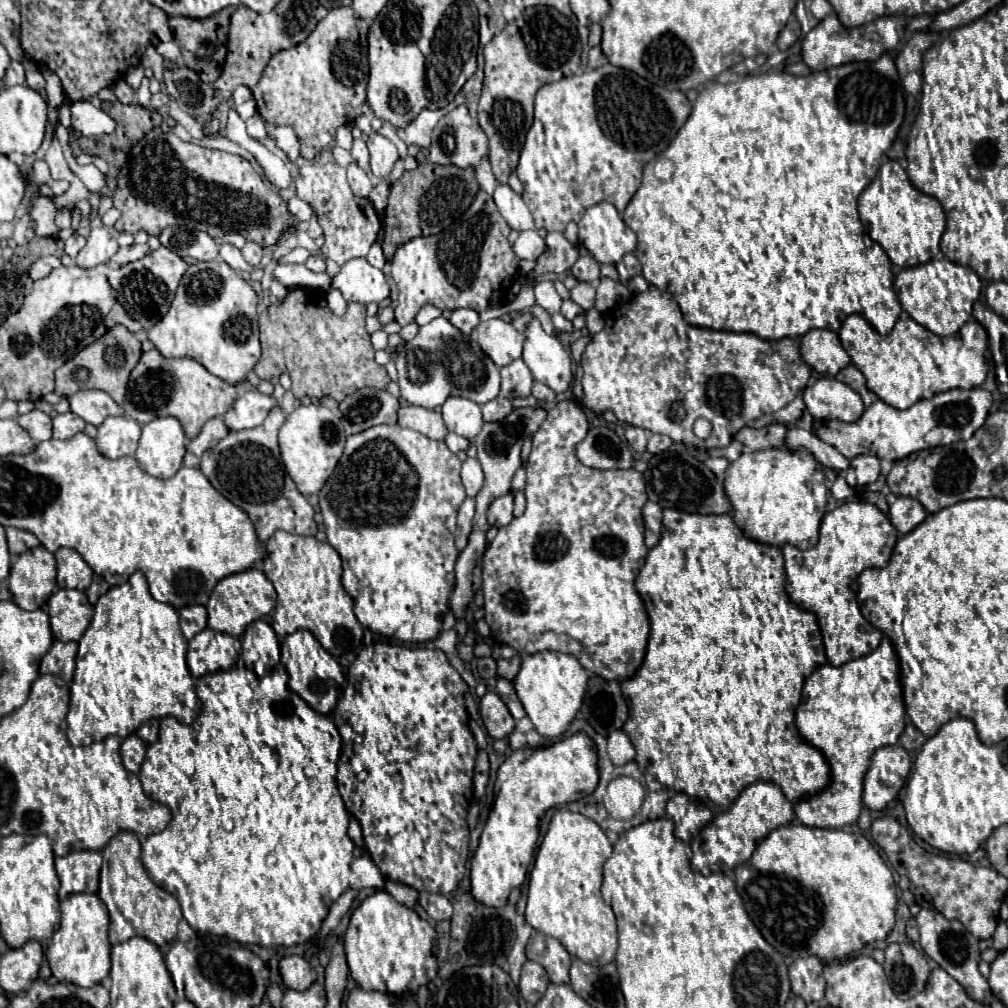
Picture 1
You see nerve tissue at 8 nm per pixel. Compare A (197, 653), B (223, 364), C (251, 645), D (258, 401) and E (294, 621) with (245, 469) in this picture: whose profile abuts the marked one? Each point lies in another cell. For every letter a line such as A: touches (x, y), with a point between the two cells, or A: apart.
A: apart
B: apart
C: apart
D: touches (258, 425)
E: touches (289, 532)

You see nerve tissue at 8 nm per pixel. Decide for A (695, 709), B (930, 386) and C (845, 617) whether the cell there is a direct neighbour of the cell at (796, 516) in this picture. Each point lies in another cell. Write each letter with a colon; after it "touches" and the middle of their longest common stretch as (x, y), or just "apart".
A: touches (752, 538)
B: apart
C: touches (814, 545)

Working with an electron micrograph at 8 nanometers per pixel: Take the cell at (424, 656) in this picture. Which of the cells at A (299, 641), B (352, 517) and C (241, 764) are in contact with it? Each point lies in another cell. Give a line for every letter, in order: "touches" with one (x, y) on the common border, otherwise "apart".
A: touches (340, 692)
B: touches (406, 644)
C: touches (337, 766)

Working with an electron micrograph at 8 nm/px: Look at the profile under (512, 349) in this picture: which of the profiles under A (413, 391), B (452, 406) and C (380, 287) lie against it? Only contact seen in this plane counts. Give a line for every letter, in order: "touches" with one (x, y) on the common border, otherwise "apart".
A: touches (485, 352)
B: apart
C: apart

